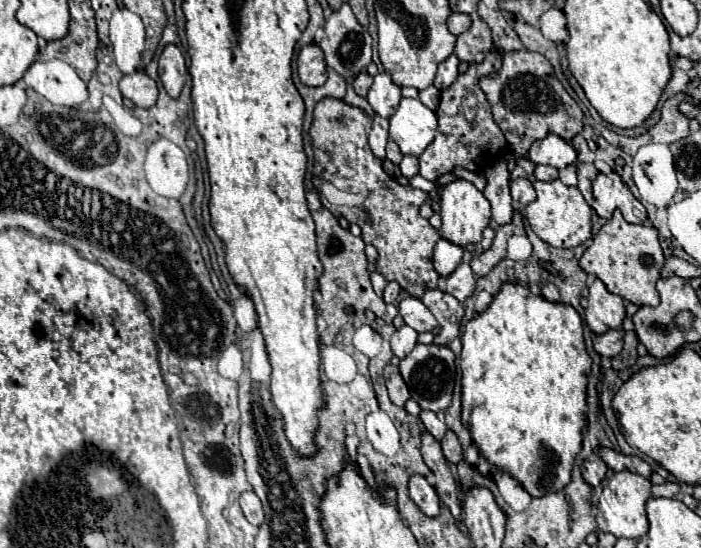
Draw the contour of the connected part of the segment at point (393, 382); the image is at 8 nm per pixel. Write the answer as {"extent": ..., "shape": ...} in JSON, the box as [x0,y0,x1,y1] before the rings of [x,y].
{"extent":[383,363,409,407],"shape":[[[389,363],[389,365],[385,367],[383,377],[385,377],[387,389],[389,389],[389,397],[391,397],[391,401],[393,401],[395,405],[403,407],[405,401],[409,399],[409,389],[407,389],[407,385],[405,385],[401,373],[399,373],[399,367],[393,365],[393,363]]]}

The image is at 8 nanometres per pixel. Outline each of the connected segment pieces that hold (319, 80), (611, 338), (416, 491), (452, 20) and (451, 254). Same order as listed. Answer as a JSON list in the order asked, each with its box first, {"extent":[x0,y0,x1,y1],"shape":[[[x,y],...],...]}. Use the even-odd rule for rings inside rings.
[{"extent":[297,43,327,87],"shape":[[[311,43],[305,45],[297,57],[297,75],[307,87],[321,87],[327,79],[327,67],[323,59],[323,51]]]},{"extent":[595,329,623,357],"shape":[[[615,329],[615,331],[607,331],[603,335],[599,335],[595,341],[595,351],[601,355],[601,357],[615,357],[621,353],[623,349],[623,331]]]},{"extent":[409,475,439,517],"shape":[[[413,475],[409,479],[409,497],[421,509],[423,515],[427,515],[427,517],[439,515],[439,497],[437,497],[435,489],[427,483],[425,477]]]},{"extent":[447,13,471,35],"shape":[[[451,13],[447,25],[449,25],[449,31],[453,35],[461,35],[471,27],[471,17],[465,15],[465,13]]]},{"extent":[433,239,463,277],"shape":[[[439,239],[435,245],[435,251],[433,251],[433,267],[441,277],[451,275],[453,267],[457,267],[461,263],[461,257],[463,257],[463,249],[459,245]]]}]

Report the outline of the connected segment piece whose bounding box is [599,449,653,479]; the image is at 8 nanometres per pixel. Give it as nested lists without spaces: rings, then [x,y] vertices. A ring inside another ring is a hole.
[[[599,449],[599,457],[613,469],[613,471],[633,471],[643,475],[645,479],[651,479],[651,467],[639,459],[639,457],[631,457],[631,455],[623,455],[621,451],[615,449]]]

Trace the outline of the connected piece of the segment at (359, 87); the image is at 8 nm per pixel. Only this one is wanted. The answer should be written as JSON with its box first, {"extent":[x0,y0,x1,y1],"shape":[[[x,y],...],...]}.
{"extent":[353,71,373,97],"shape":[[[363,71],[363,73],[357,75],[357,79],[355,79],[355,83],[353,83],[353,89],[357,91],[357,95],[367,97],[367,91],[369,91],[371,83],[373,83],[373,77],[371,77],[367,71]]]}

